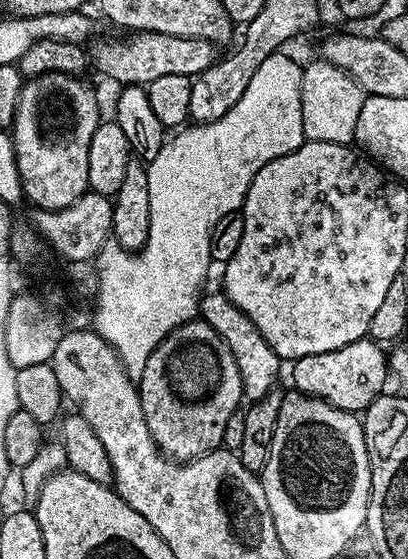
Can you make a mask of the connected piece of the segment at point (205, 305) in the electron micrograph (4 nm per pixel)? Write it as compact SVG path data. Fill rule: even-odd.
M224 292L206 293L201 299L199 314L207 324L211 324L211 328L215 328L217 335L225 341L225 347L231 352L231 356L235 356L235 364L241 377L242 395L249 402L257 402L274 390L278 385L277 377L281 374L283 360L273 351L271 344L263 340L259 328L255 328L255 324L251 324L251 320L247 320L247 316L239 312L235 304L231 304L229 297Z

